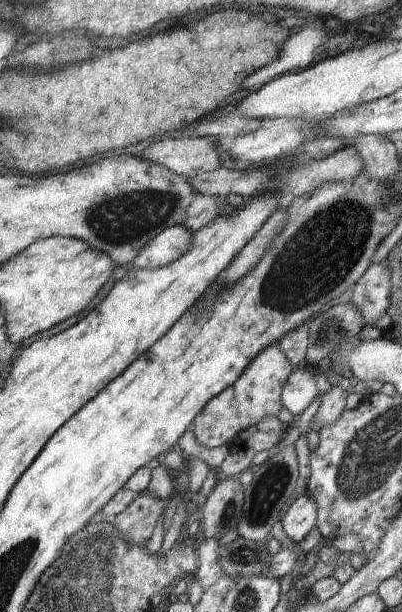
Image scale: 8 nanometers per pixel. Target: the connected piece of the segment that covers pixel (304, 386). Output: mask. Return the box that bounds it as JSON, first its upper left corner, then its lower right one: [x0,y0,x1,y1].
[281,368,318,415]

